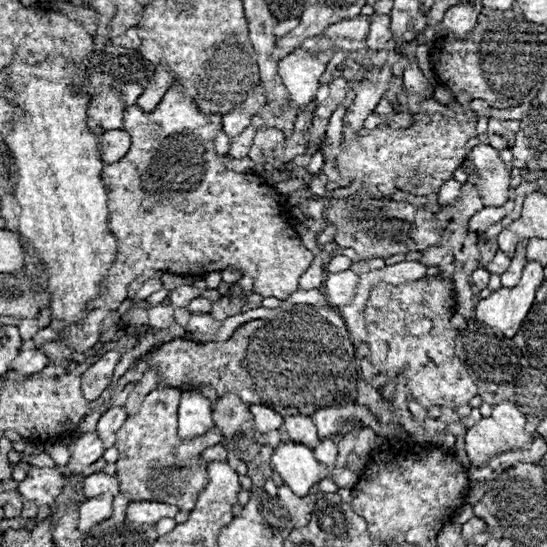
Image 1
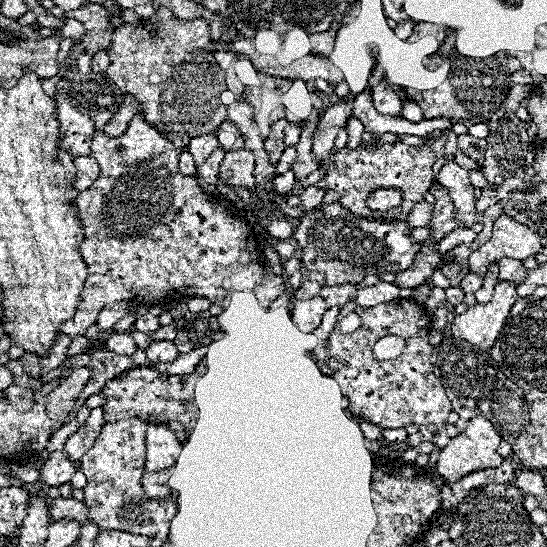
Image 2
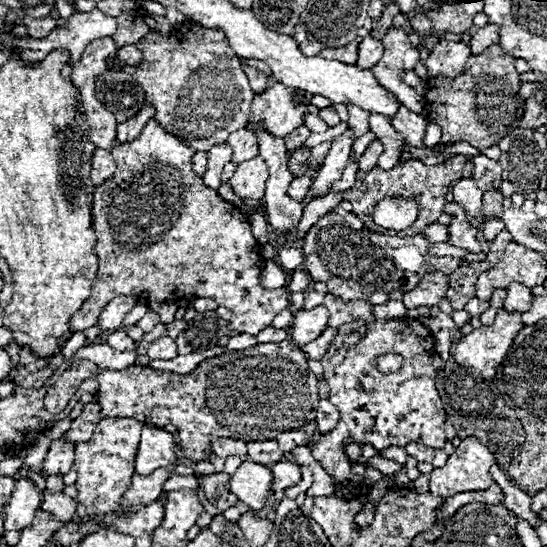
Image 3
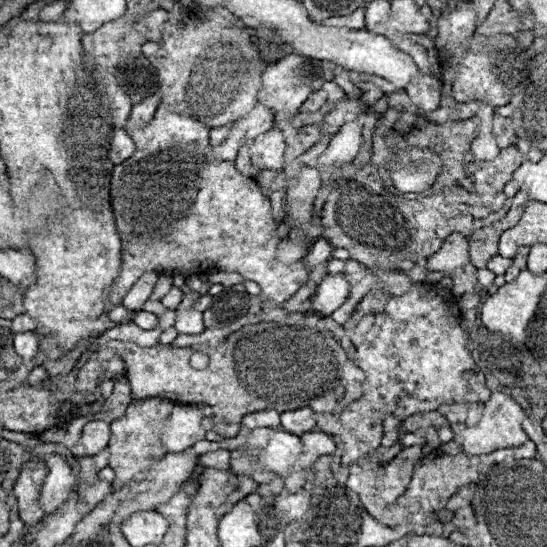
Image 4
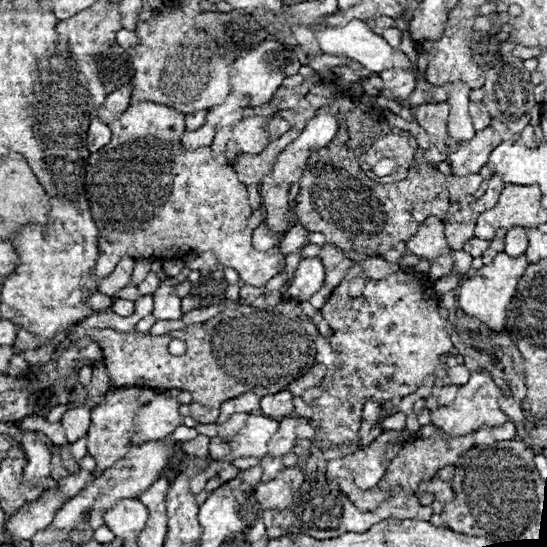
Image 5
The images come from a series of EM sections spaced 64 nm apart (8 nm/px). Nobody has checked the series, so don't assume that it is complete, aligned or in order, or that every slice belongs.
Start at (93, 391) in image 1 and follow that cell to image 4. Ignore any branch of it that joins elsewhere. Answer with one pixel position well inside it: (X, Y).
(265, 366)

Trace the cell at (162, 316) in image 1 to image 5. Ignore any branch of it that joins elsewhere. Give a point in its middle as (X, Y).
(125, 307)

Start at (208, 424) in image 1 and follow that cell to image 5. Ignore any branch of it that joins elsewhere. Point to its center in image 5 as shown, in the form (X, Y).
(157, 420)

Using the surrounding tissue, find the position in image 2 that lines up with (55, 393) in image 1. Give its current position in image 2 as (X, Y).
(21, 411)

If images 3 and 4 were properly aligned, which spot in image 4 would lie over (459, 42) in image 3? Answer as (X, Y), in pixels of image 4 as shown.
(468, 2)

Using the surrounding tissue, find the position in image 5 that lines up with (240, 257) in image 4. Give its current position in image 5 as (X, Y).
(217, 243)

